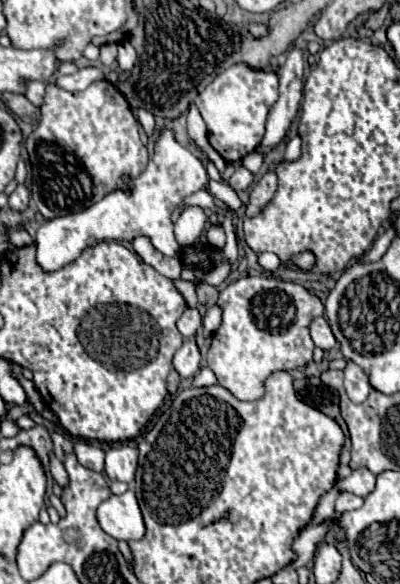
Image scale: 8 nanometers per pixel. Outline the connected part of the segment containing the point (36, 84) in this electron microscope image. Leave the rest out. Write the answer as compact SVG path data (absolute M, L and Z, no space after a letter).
M32 81L32 83L28 85L26 97L28 97L28 101L32 101L32 105L40 107L40 105L44 105L44 93L46 93L44 83L40 83L40 81Z

